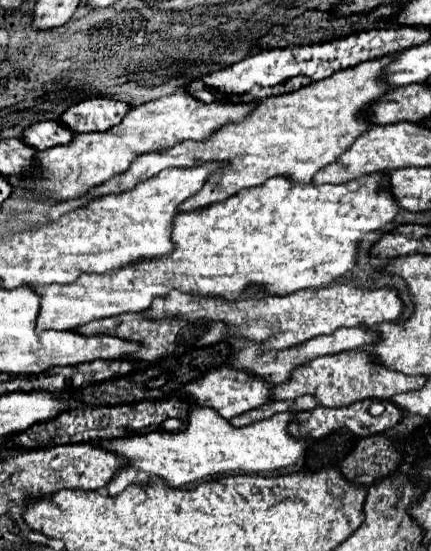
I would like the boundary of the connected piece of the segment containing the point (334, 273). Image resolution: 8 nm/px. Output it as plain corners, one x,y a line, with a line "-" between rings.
372,173
340,185
300,185
290,177
272,177
264,185
244,189
226,201
212,203
196,211
182,211
174,217
172,239
176,249
172,255
142,261
114,273
82,273
68,285
34,285
36,293
42,297
38,329
78,329
94,319
140,313
150,309
156,297
166,297
172,289
238,299
248,285
264,285
266,291
276,295
332,285
358,265
362,235
384,229
400,213
400,205
396,203
388,183
390,179
384,173

